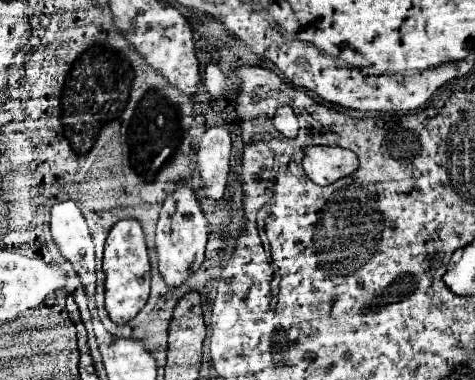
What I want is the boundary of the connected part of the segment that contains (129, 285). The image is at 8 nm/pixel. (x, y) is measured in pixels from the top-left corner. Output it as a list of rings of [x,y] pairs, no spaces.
[[[121,219],[117,221],[105,241],[105,257],[103,257],[103,271],[105,271],[105,307],[109,317],[123,325],[137,315],[149,297],[149,279],[151,279],[151,265],[147,255],[147,243],[143,227],[137,219]]]

